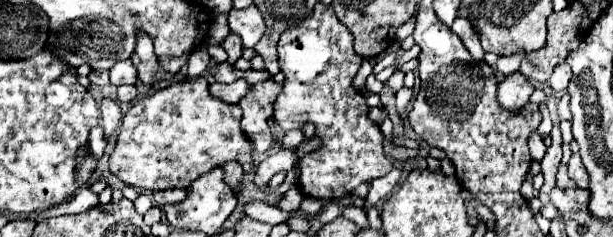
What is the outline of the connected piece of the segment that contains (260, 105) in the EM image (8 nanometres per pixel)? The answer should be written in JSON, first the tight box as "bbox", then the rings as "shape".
{"bbox":[239,77,283,153],"shape":[[[271,77],[267,81],[251,85],[249,93],[239,101],[239,107],[243,109],[241,129],[245,131],[257,153],[265,153],[273,143],[267,121],[273,115],[273,103],[279,97],[281,89],[283,85]]]}

